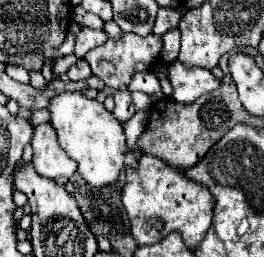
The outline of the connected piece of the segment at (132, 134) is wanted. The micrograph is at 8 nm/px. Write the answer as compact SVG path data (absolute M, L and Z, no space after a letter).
M139 110L129 122L123 124L123 128L125 128L125 136L127 136L127 144L129 144L129 148L131 148L133 152L137 152L137 154L141 154L141 152L137 150L135 142L137 142L137 138L141 136L141 132L145 130L147 118L149 118L149 112L147 112L147 110Z

